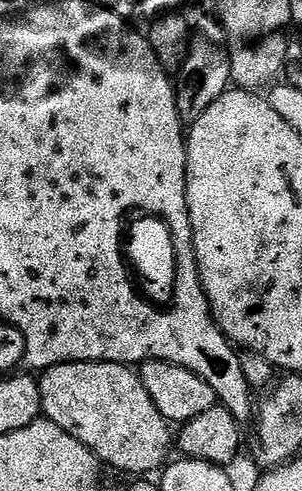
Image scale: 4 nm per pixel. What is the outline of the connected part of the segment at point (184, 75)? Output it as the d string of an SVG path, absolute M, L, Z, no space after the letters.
M216 18L201 19L191 31L189 52L181 70L175 75L177 109L182 124L191 125L231 87L231 43Z

